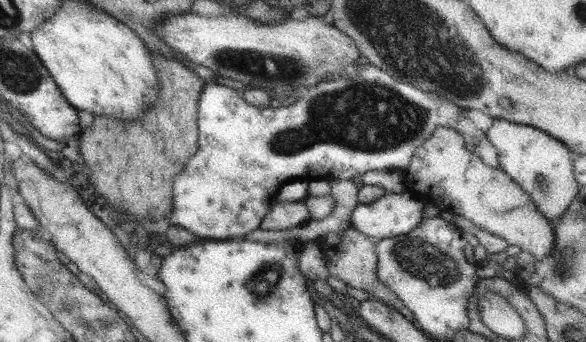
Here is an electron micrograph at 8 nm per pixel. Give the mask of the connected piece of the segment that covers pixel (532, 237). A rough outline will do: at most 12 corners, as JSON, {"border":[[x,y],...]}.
{"border":[[436,126],[395,171],[425,205],[542,261],[551,222],[502,169]]}

